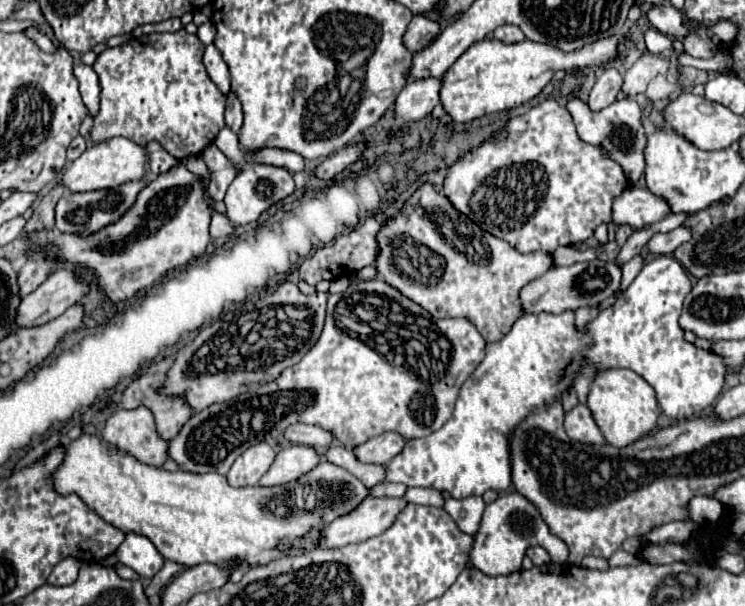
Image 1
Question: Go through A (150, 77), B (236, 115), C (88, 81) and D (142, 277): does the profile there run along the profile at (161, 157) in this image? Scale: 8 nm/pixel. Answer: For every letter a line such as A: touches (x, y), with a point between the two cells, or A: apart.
A: touches (164, 149)
B: apart
C: apart
D: touches (166, 172)

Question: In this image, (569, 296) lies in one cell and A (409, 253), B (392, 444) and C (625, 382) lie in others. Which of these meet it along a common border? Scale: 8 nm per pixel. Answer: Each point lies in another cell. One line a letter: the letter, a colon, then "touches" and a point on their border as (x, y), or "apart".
A: touches (527, 283)
B: apart
C: apart

